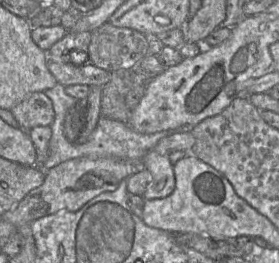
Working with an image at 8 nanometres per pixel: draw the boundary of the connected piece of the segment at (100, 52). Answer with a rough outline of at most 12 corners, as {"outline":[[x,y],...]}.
{"outline":[[105,23],[92,32],[89,62],[109,72],[135,69],[147,37]]}

